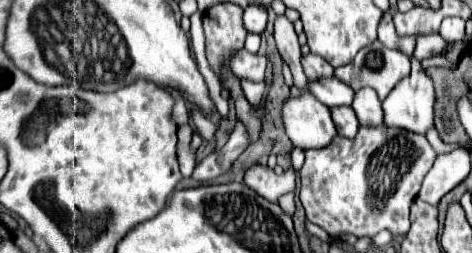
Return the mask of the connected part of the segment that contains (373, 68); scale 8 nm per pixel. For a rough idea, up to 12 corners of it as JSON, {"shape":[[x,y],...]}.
{"shape":[[380,41],[334,75],[380,99],[410,73],[410,59]]}

